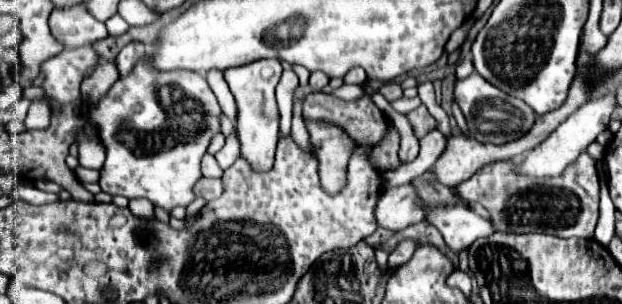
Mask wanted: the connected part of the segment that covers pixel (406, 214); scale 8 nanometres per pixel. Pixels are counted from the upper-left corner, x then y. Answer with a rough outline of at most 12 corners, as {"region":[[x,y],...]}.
{"region":[[411,183],[385,189],[377,225],[401,231],[423,221]]}

